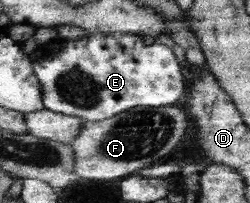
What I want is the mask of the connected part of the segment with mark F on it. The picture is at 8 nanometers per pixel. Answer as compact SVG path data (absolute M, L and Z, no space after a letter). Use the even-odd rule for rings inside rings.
M179 105L137 106L112 118L100 122L84 120L83 124L81 134L70 143L76 154L75 172L87 180L116 180L138 174L168 156L188 130L188 112Z

